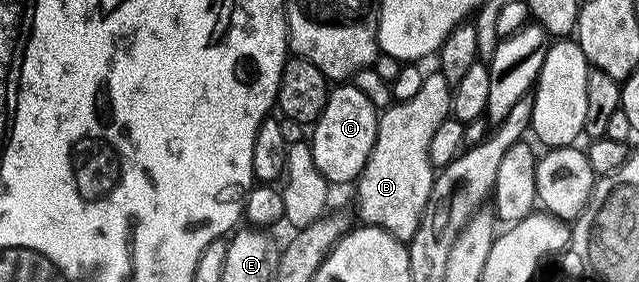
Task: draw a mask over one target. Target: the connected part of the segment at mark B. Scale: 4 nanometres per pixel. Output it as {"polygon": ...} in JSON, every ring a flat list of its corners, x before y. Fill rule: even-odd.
{"polygon":[[434,71,434,74,432,74,431,77,428,78,427,81,424,82,423,85,420,86,419,89,415,91,414,97,408,98,407,101,402,101,402,102,401,101,402,100,399,100,397,103,391,105,389,109,385,110,385,112,383,112,381,114,381,116,379,116,379,119,378,119,378,136,379,136,379,138,381,138,381,140,379,140,378,145,376,147,372,147,372,155,368,159,366,166,364,167,362,173,358,176,358,179,356,182,356,190,358,189,358,211,356,210,356,217,357,217,357,220,359,222,361,222,361,224,363,226,369,227,371,229,383,229,384,231,388,231,391,235,393,235,393,237,398,238,399,241,401,241,403,243,408,243,416,235,416,231,418,230,418,228,420,227,420,223,422,222,422,216,423,216,423,214,426,213,425,202,419,201,419,203,412,203,412,195,413,195,413,193,416,193,419,191,420,186,422,186,424,183,424,180,426,180,426,179,427,179,427,181,429,180,430,174,428,175,428,171,430,172,432,166,430,164,430,154,429,154,429,152,426,152,426,151,428,151,430,149,430,147,432,145,432,138,433,138,433,136,436,135,436,131,437,131,437,129,439,129,440,123,444,123,451,116,451,113,452,113,452,86,450,86,450,84,448,83,448,79,444,79,444,75,442,74,442,72],[410,137,422,137,422,149,426,150,426,151,422,151,422,154,420,154,419,157,414,157,414,141]]}

